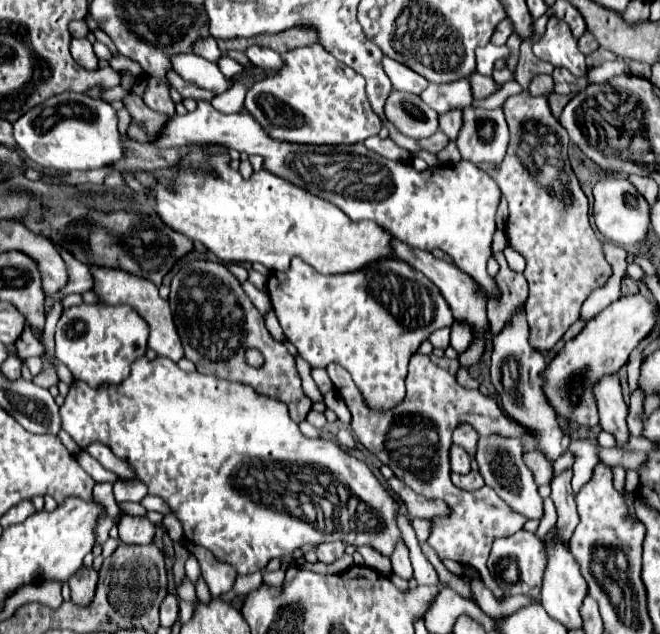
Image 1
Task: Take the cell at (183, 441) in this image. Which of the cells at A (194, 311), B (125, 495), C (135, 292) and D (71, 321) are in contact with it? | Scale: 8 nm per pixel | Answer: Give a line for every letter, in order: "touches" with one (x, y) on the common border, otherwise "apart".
A: touches (254, 391)
B: touches (144, 483)
C: touches (167, 358)
D: touches (109, 383)

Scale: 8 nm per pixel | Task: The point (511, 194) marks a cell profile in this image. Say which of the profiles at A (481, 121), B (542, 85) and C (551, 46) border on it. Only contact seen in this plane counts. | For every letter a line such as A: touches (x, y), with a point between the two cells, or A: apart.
A: touches (506, 123)
B: touches (530, 83)
C: touches (536, 41)

